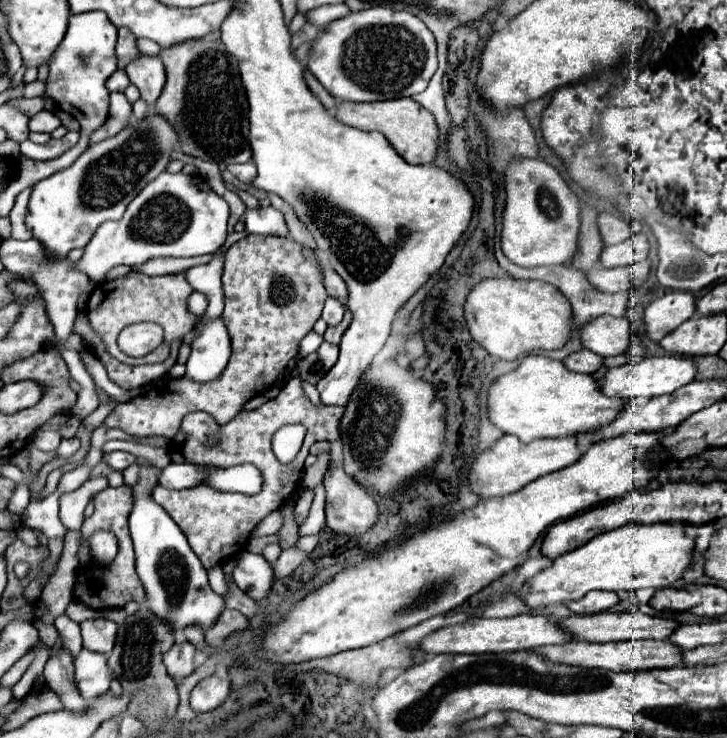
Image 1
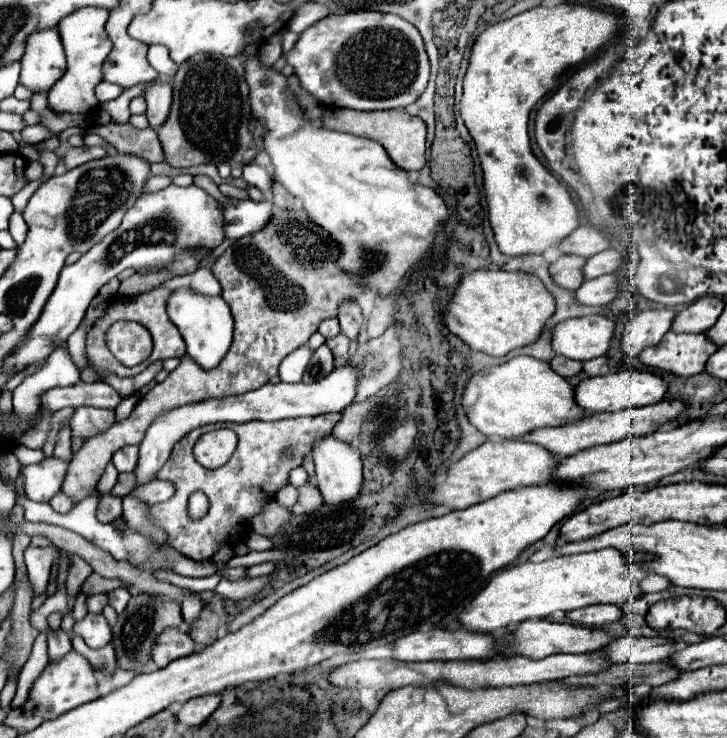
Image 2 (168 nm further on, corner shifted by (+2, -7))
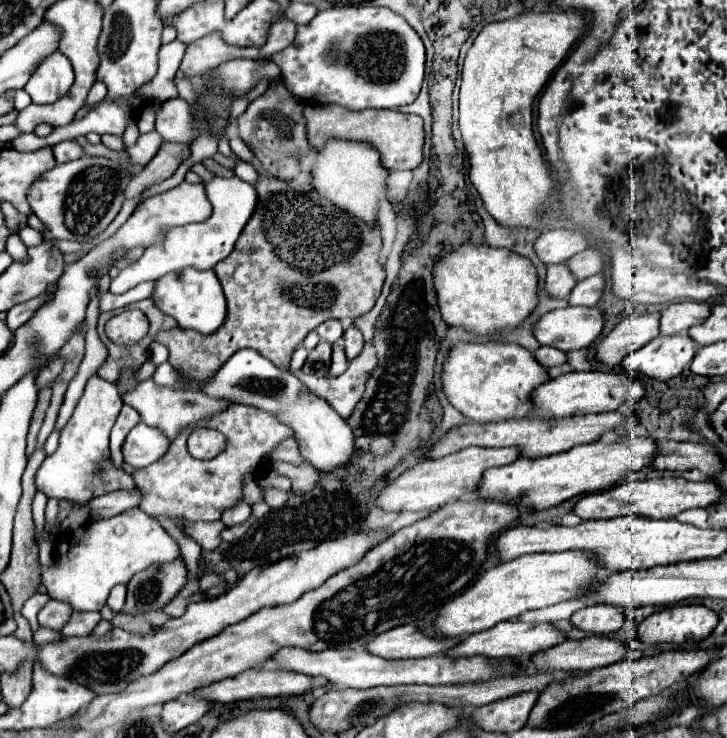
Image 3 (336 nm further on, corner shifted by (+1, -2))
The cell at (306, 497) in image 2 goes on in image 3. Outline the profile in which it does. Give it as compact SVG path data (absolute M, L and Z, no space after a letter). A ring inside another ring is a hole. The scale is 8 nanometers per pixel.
M273 463L273 469L279 473L279 475L285 475L291 479L291 491L295 495L301 495L301 493L309 493L313 491L313 487L317 485L319 481L319 473L313 471L313 467L309 467L309 463L303 463L303 465L291 465L291 463Z

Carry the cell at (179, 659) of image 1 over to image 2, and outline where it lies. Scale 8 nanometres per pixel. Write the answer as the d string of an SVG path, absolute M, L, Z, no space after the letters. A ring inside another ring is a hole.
M166 628L164 632L160 632L160 636L156 638L156 648L152 648L152 660L164 668L168 662L180 658L180 656L188 656L194 652L192 648L192 638L178 630L178 628Z

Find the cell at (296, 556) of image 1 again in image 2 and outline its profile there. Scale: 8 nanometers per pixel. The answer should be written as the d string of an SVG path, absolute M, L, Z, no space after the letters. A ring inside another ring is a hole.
M262 576L262 578L242 578L242 580L228 580L222 578L220 584L214 588L216 594L220 594L222 598L230 598L230 600L246 600L252 598L256 594L260 594L264 590L264 586L270 582L270 578Z

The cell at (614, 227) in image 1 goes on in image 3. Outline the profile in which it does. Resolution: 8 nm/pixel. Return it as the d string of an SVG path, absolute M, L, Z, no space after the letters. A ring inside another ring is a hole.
M569 229L545 231L535 243L535 251L545 265L553 265L559 261L563 263L583 249L587 249L587 237Z

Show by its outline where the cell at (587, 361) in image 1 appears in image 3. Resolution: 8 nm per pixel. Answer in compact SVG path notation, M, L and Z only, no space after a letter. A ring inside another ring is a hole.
M539 347L539 349L535 351L535 359L537 359L543 367L547 367L547 369L567 363L567 355L565 355L563 351L555 349L555 347Z

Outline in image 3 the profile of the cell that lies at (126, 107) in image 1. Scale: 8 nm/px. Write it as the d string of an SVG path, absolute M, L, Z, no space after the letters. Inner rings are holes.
M63 141L59 145L53 147L53 153L55 153L55 159L57 163L67 163L67 161L75 161L79 157L85 155L83 147L79 143L73 143L73 141Z

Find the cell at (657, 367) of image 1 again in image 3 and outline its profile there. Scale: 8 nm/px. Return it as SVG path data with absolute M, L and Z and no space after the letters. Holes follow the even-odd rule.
M605 371L567 373L539 385L533 393L537 415L541 417L571 417L571 415L585 415L585 413L617 411L625 401L639 401L643 397L645 397L643 381L635 383L625 373L605 373Z

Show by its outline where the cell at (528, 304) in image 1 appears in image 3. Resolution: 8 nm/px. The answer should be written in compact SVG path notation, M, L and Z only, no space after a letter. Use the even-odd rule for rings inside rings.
M463 245L435 263L435 287L441 317L447 325L463 327L473 335L495 335L505 329L517 329L537 307L539 303L539 277L537 269L529 259L521 259L521 255L513 255L509 251L497 251L495 247L487 245Z

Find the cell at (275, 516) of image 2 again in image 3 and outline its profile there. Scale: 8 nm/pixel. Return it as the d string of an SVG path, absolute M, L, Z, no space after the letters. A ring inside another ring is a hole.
M247 475L247 477L245 477L245 485L243 485L243 501L245 501L247 505L255 505L255 503L263 501L263 491L261 491L261 487L257 485L257 481L255 481L253 475Z

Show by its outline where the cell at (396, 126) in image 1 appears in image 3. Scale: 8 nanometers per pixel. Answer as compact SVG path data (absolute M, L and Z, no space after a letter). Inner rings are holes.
M307 105L305 119L307 119L307 137L311 147L321 147L329 137L367 141L373 143L373 147L377 147L377 151L381 153L381 163L389 171L415 169L423 161L425 131L423 131L423 119L419 115L405 115L397 109L351 111L341 105Z

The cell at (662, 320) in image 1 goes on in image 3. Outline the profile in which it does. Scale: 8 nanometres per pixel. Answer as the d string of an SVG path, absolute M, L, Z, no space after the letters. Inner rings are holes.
M645 313L627 317L615 325L615 329L599 343L597 357L605 365L621 363L629 353L637 351L659 335L661 313Z

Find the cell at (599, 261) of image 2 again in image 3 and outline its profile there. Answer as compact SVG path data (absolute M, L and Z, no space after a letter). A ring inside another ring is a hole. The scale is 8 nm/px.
M585 249L577 255L573 255L573 259L567 259L565 265L571 267L571 273L577 279L585 279L603 269L603 255L597 249Z

